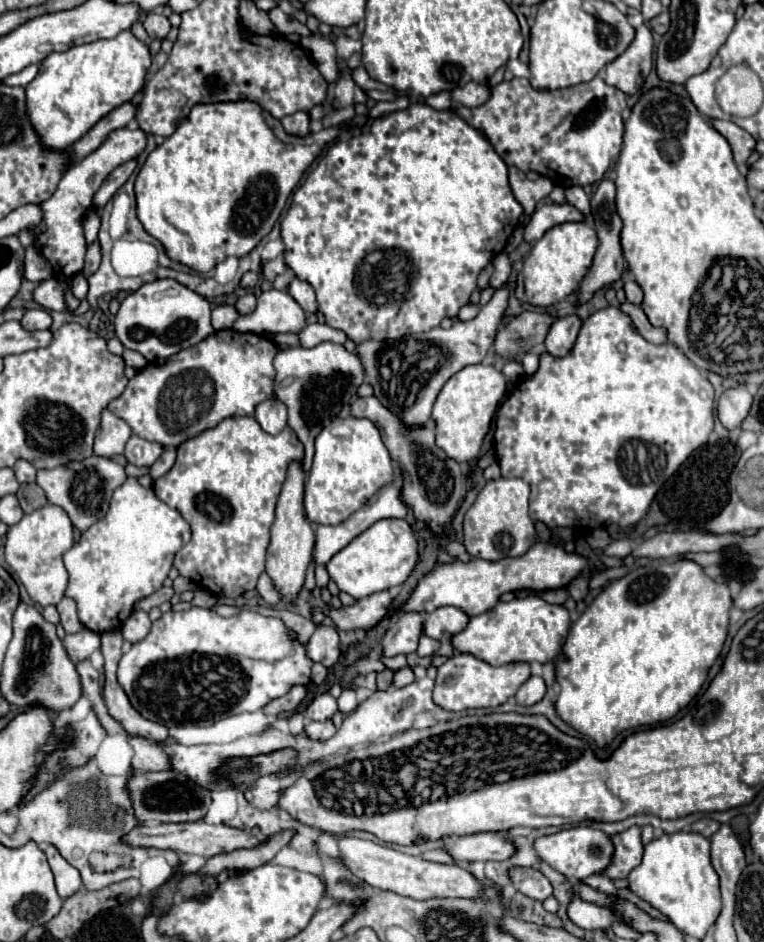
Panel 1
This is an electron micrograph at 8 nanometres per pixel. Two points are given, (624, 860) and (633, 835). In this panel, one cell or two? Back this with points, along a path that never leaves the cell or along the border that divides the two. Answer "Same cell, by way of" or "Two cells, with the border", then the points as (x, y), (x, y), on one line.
Same cell, by way of (635, 852)

